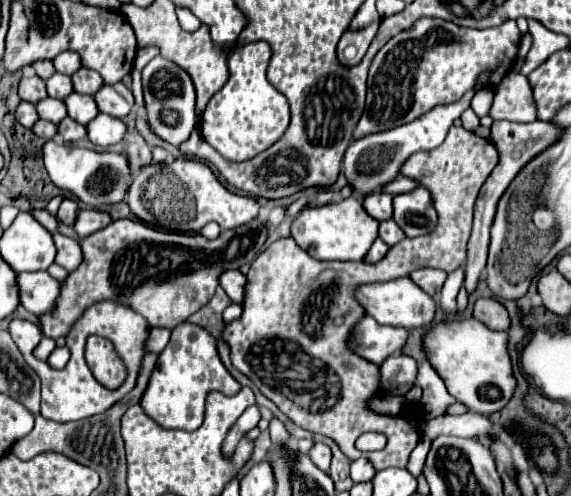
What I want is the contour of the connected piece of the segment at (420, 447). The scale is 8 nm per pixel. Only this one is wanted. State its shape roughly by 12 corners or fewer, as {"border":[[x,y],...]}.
{"border":[[420,437],[408,467],[414,477],[422,475],[430,439]]}

